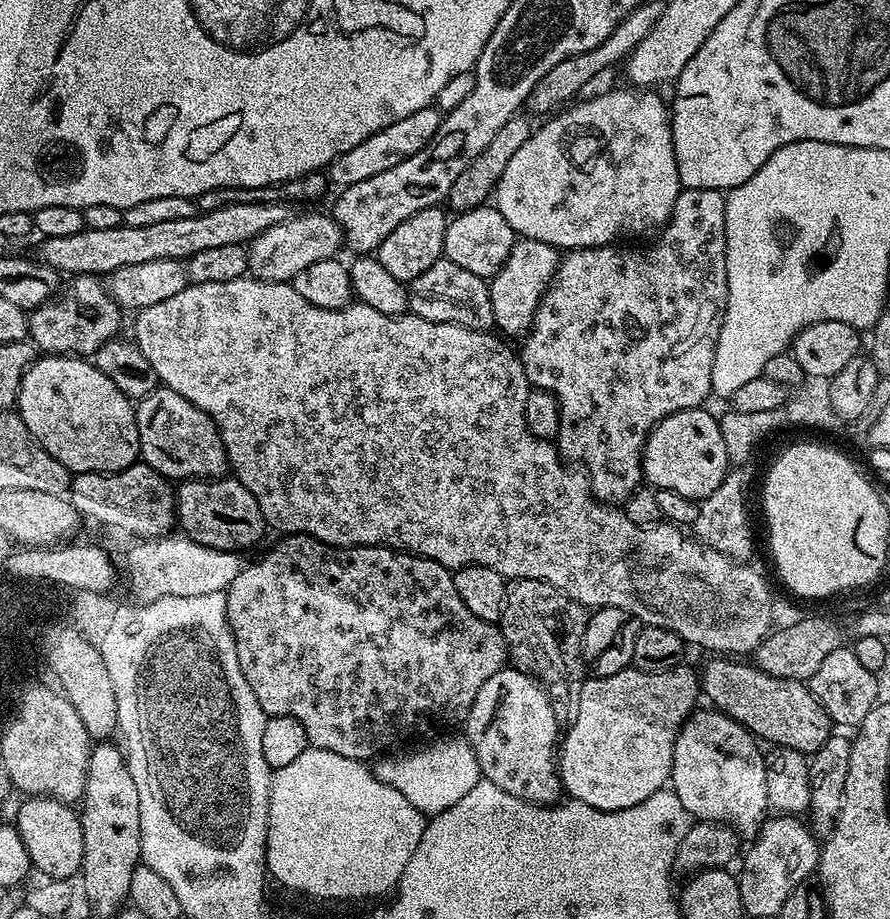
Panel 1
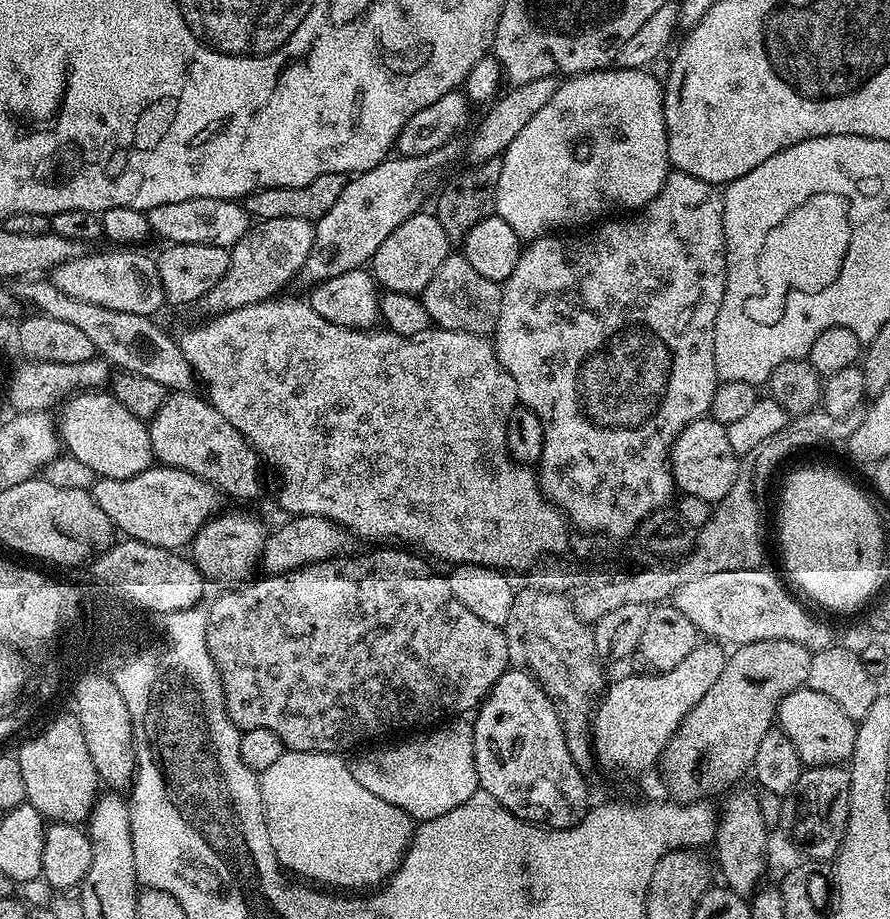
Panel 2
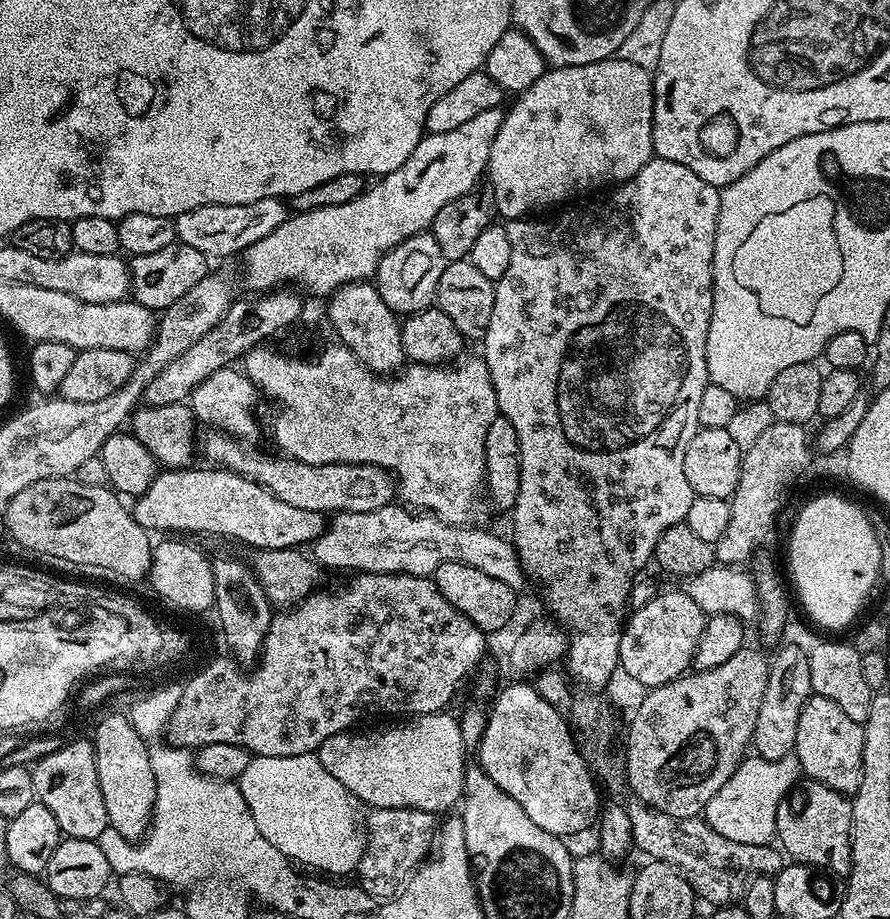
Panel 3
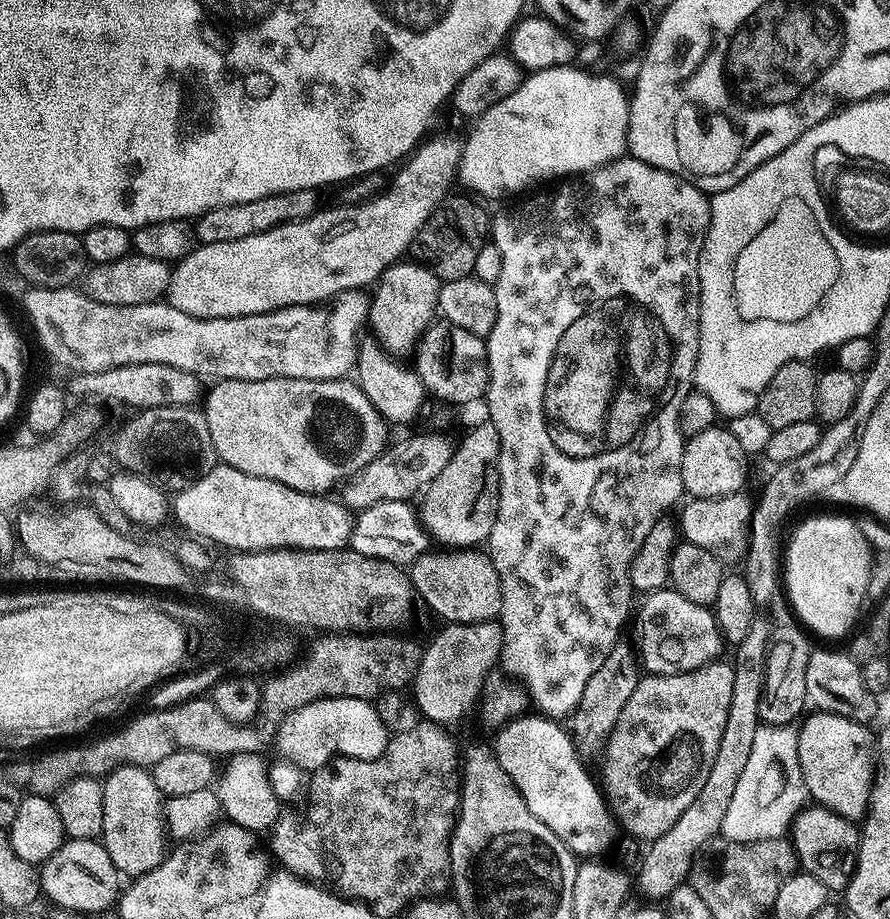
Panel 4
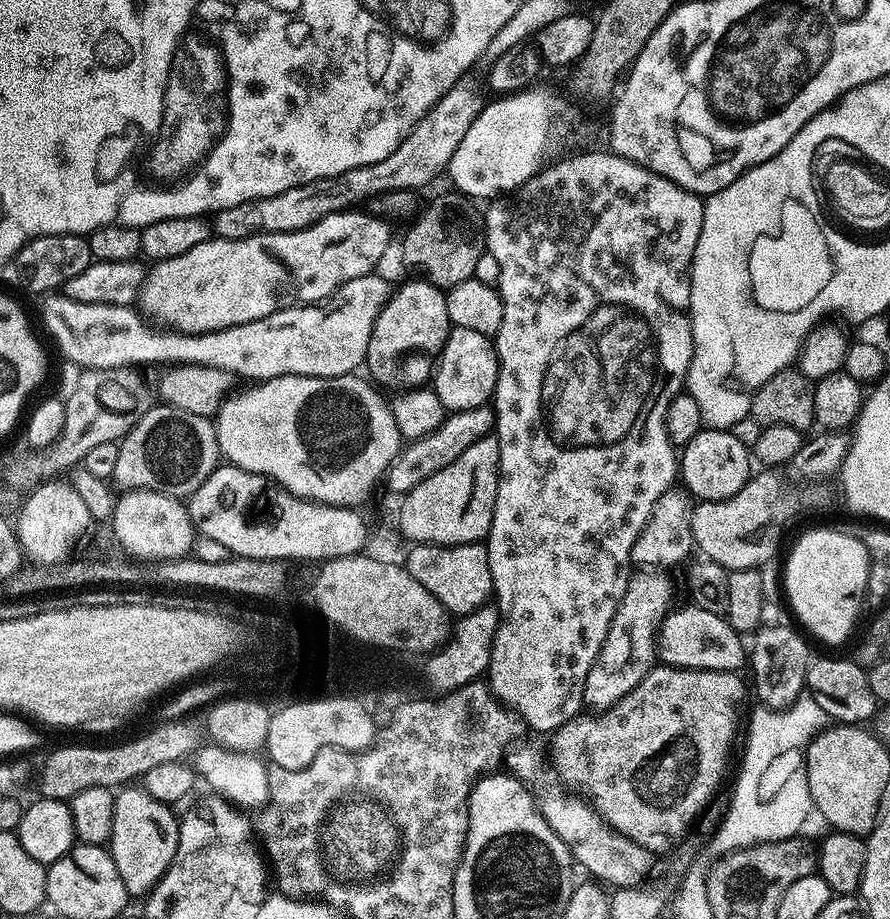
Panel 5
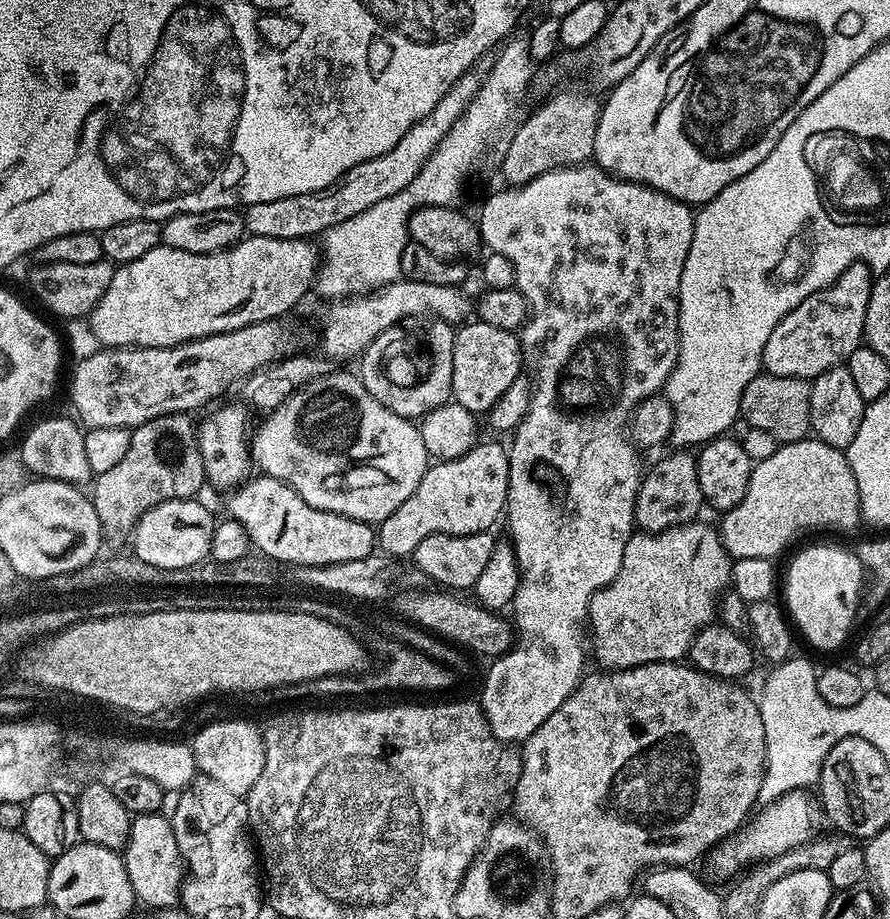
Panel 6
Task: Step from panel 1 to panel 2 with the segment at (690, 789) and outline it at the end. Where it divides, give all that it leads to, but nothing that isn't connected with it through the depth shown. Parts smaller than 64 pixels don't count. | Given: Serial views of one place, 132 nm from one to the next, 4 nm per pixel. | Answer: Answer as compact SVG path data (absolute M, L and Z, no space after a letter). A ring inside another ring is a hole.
M729 791L723 797L724 809L718 812L716 826L716 838L714 848L717 848L716 856L720 859L718 872L724 875L723 883L734 894L745 898L751 897L757 888L761 887L764 876L764 867L768 864L768 832L769 825L764 823L764 815L759 803L751 800L744 792Z

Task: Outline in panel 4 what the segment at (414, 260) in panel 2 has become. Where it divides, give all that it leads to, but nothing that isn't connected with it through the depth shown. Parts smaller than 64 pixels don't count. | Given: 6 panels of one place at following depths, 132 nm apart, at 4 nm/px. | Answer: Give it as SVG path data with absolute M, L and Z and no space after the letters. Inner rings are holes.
M397 262L392 264L380 275L380 279L374 285L374 291L371 293L370 303L368 306L367 323L372 324L372 328L377 337L382 341L383 347L387 348L394 354L400 352L411 353L415 349L418 341L428 331L438 316L438 294L442 281L432 273L432 269L423 262L417 264L404 264L405 262Z

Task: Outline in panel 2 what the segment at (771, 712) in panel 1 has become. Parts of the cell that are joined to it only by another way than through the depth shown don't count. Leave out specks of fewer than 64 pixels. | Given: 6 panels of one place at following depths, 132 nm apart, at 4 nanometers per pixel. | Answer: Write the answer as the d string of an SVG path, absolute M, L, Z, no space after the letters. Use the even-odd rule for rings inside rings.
M807 686L786 694L786 698L782 698L778 709L779 731L785 732L790 738L790 742L794 742L794 750L798 750L801 765L810 768L827 764L843 765L845 762L851 761L857 727L857 721L852 720L850 714L846 714L846 710L842 710L842 706L838 706L838 702L834 702L834 698L826 698L826 694L818 694L818 690Z

